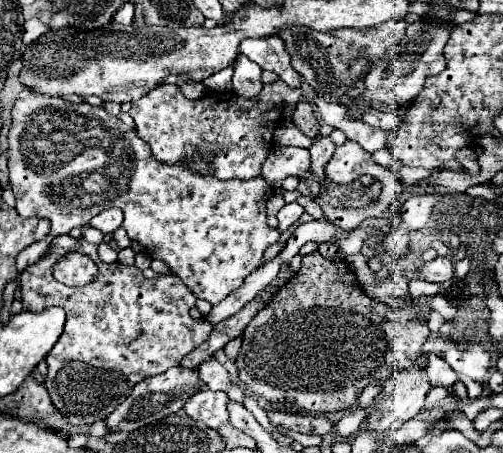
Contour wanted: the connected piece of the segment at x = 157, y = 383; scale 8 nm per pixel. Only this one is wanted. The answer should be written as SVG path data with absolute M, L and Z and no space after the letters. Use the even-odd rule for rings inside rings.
M171 367L169 371L157 375L157 377L149 377L149 379L143 379L139 385L135 385L135 389L131 391L131 397L127 397L121 405L117 405L115 413L111 413L105 423L109 427L109 431L135 431L143 425L149 425L149 423L155 423L155 421L161 421L163 417L171 415L171 413L177 413L185 401L199 391L199 387L203 387L203 381L199 377L197 371L193 369L179 369L177 367Z

